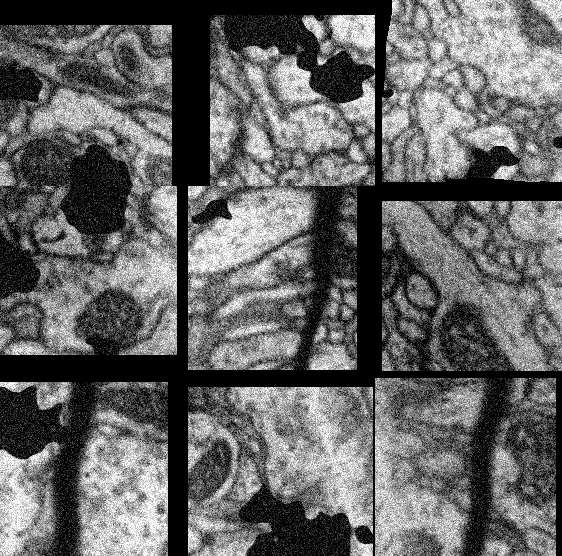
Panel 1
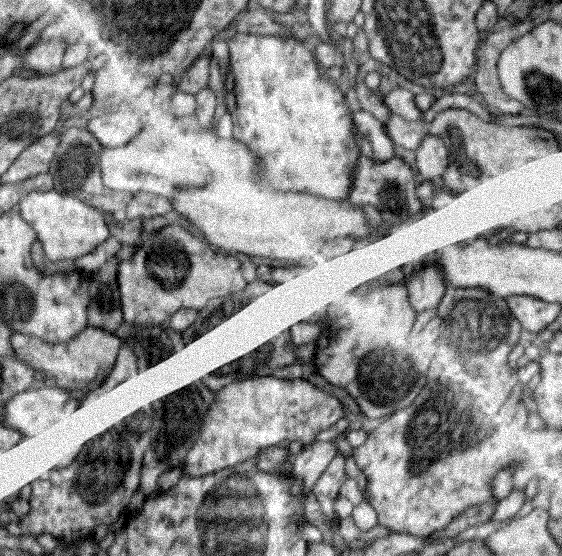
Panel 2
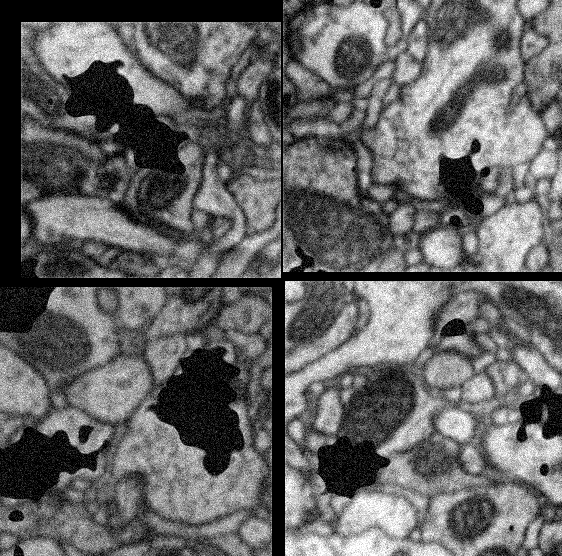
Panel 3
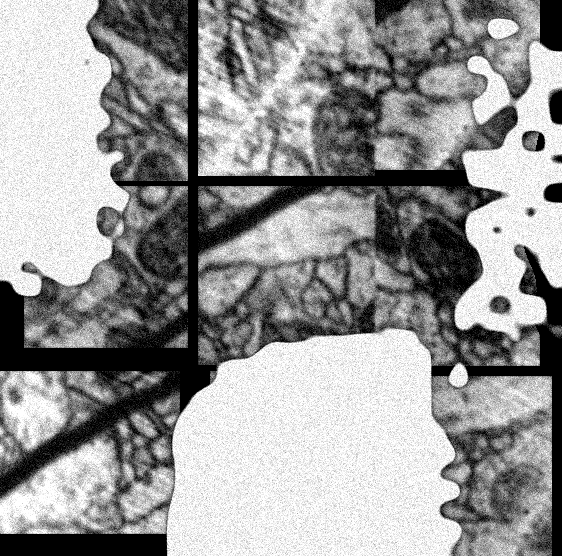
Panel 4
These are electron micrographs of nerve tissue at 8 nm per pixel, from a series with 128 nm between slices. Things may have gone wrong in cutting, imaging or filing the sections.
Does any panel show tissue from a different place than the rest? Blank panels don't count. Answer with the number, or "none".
none

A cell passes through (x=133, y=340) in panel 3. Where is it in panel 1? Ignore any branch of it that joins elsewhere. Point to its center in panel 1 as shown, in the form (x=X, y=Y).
(x=23, y=319)

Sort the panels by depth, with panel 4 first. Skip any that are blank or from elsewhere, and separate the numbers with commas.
4, 2, 1, 3

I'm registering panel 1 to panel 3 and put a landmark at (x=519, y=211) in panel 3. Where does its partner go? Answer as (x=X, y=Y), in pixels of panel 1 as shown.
(x=443, y=107)

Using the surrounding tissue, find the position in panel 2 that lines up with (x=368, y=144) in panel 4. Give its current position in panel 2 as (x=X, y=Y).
(x=209, y=548)

